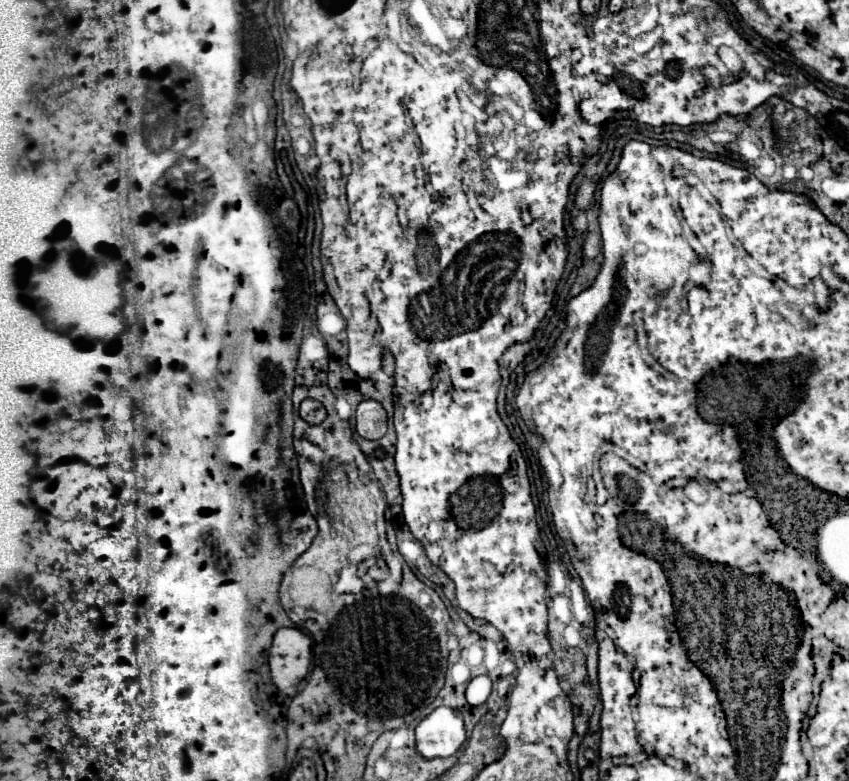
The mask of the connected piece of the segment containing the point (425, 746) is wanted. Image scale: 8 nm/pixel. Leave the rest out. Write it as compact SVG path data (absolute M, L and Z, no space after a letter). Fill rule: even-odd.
M438 706L416 726L416 752L426 758L450 758L466 742L460 712Z

